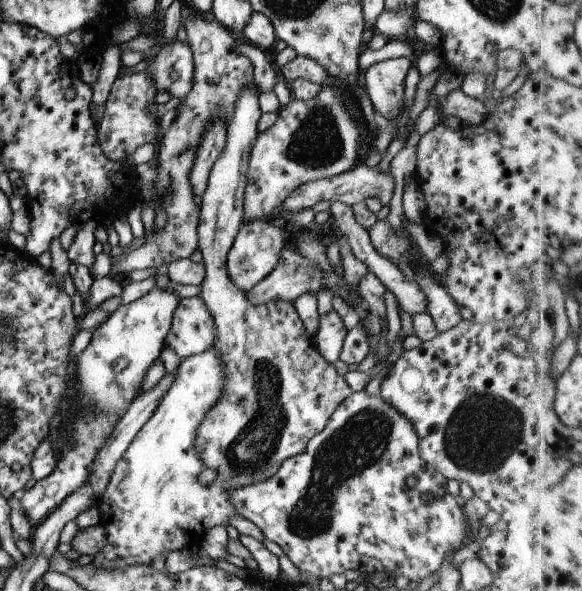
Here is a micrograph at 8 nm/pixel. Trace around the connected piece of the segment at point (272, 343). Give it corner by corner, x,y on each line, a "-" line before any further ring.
248,84
240,90
240,96
234,102
232,118
228,120
228,126
225,126
224,152
222,156
216,158
208,176
206,190
198,201
200,212
198,212
196,229
197,250
201,254
201,263
204,265
204,278
199,284
198,296
204,302
214,323
212,350
224,364
224,382
222,382
220,398
206,412
202,422
196,426
194,450
202,460
202,468
215,472
217,483
229,490
264,482
270,476
274,476
284,459
304,452
312,436
326,426
336,407
351,393
344,377
336,375
332,363
324,360
310,344
310,338
294,311
293,303
276,301
264,306
252,306
246,300
246,292
238,290
230,282
226,272
226,254
243,221
242,206
247,160
256,135
259,133
256,130
256,122
261,115
258,108
259,93
255,84

